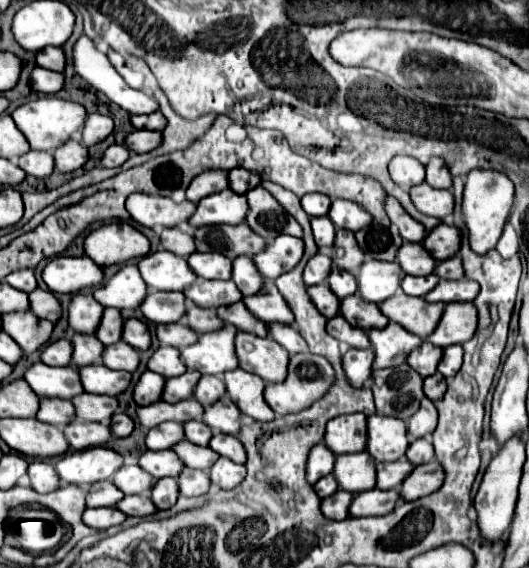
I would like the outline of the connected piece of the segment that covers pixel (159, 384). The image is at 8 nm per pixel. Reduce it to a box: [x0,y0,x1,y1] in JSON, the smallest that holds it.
[134,370,166,406]

